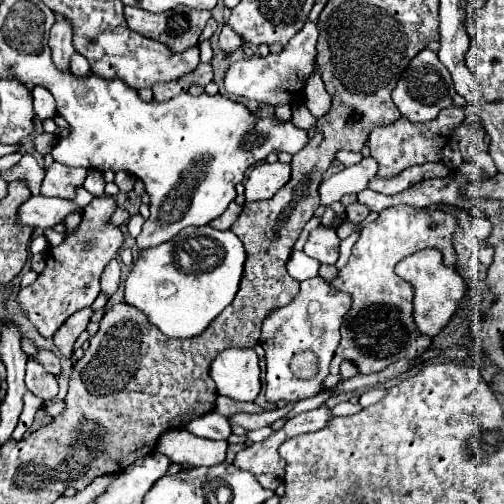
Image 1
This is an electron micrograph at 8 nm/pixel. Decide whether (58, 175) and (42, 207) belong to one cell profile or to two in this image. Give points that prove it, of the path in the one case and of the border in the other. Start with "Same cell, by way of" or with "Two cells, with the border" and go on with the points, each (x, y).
Two cells, with the border (40, 195), (46, 197), (57, 197), (72, 200), (76, 196), (76, 189), (82, 187)

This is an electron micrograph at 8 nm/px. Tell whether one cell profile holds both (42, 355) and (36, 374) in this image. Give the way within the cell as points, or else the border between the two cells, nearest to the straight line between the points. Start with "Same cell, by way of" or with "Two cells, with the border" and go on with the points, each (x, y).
Two cells, with the border (30, 358), (33, 359), (35, 362), (41, 364), (41, 366), (43, 366), (43, 368), (45, 368), (47, 372), (50, 372), (53, 376), (57, 377)

